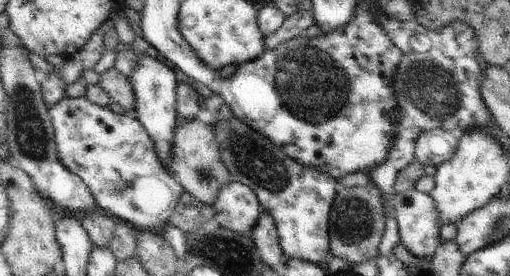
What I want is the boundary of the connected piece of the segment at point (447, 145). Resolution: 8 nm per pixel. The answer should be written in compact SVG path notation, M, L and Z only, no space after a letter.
M434 128L423 131L414 143L414 158L423 166L431 165L437 168L451 160L458 138L453 132Z

